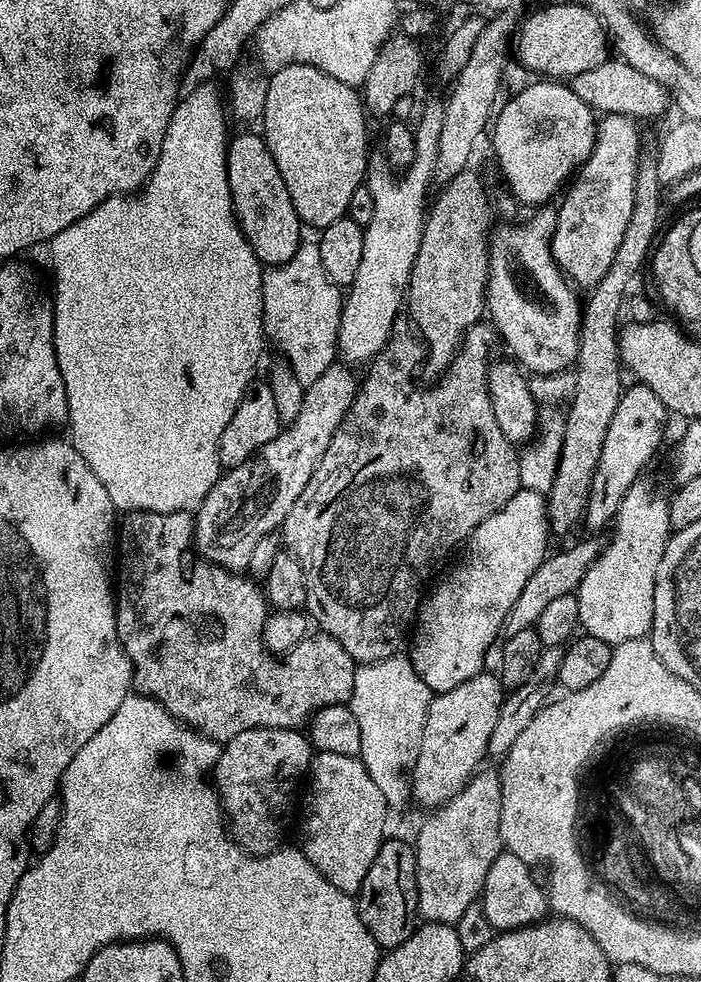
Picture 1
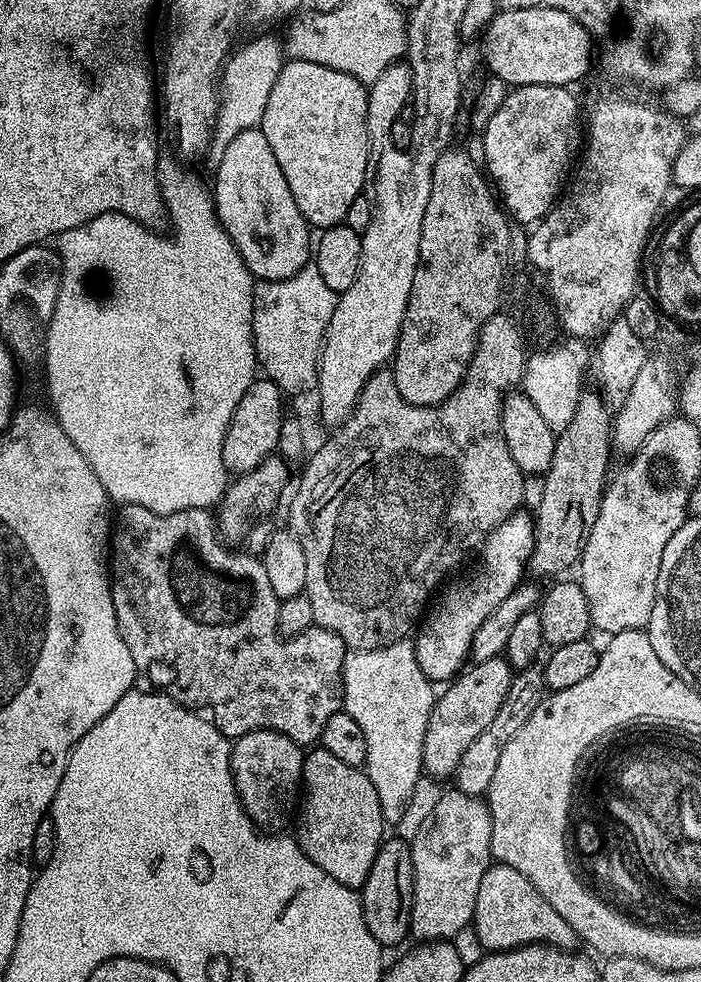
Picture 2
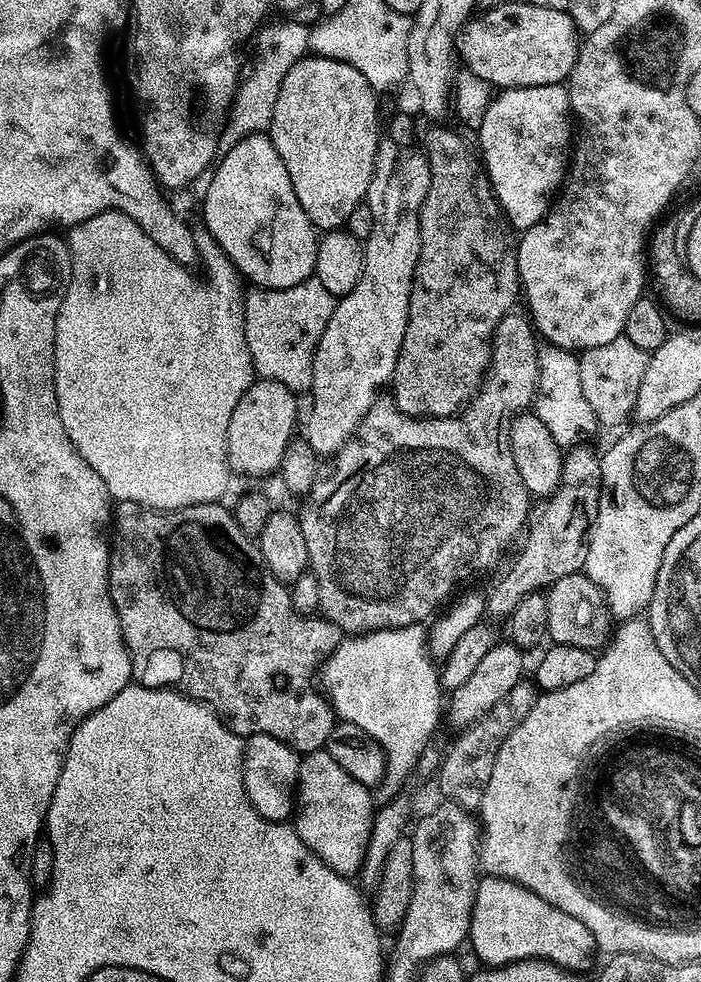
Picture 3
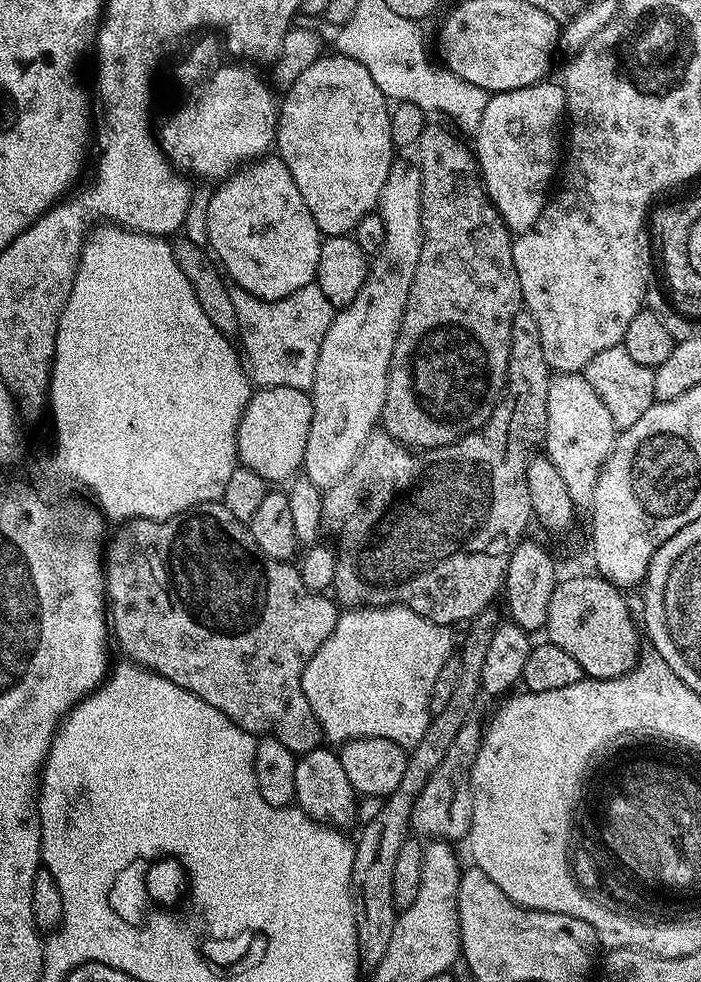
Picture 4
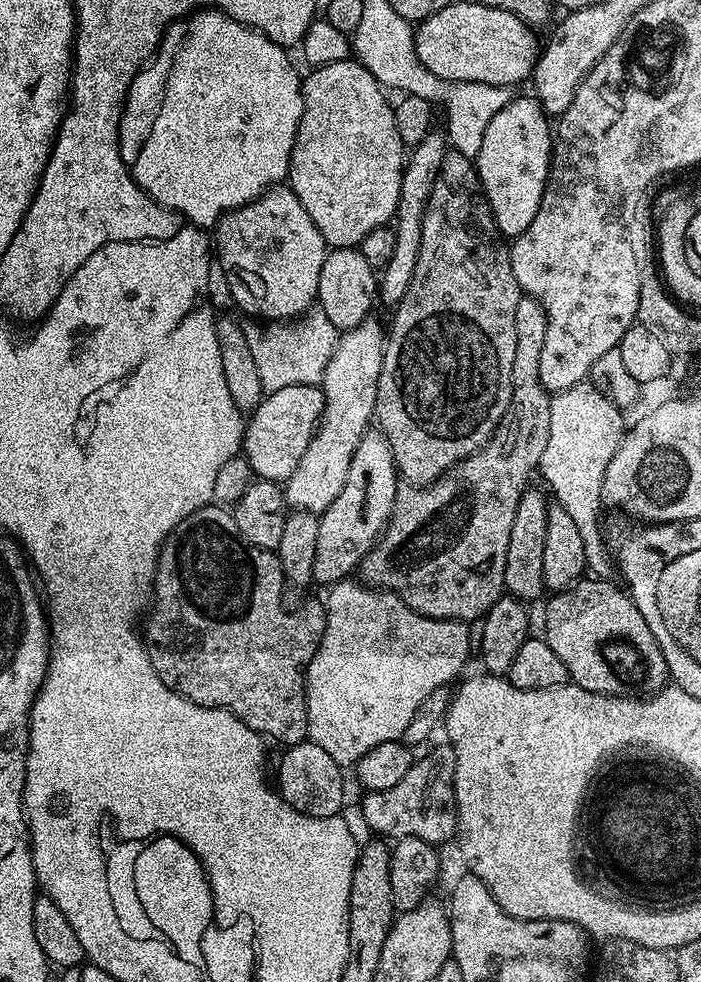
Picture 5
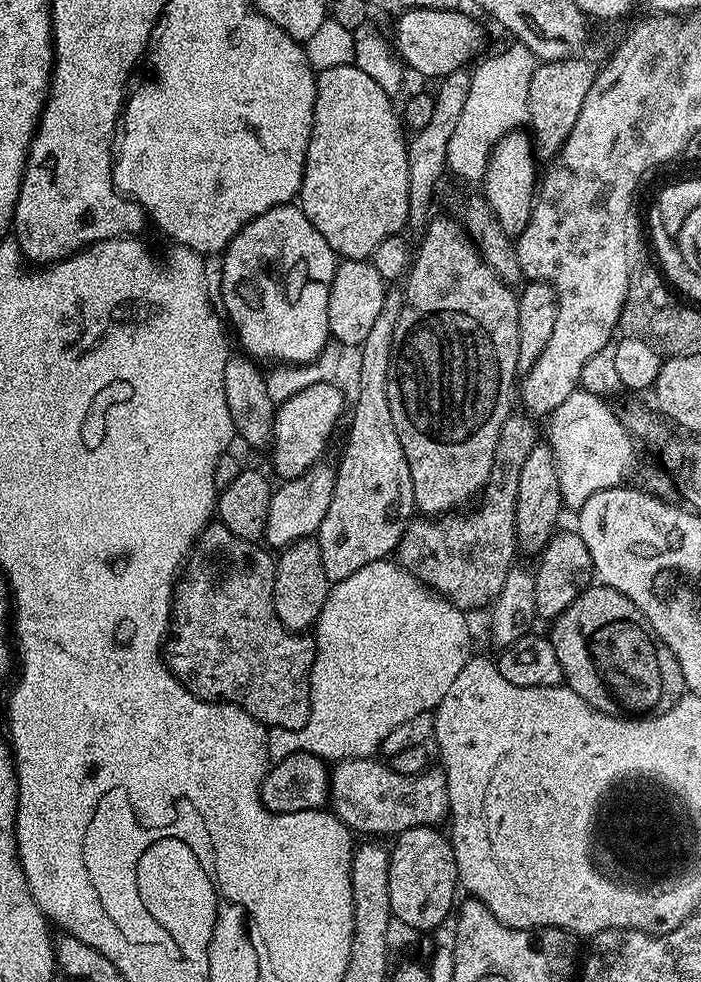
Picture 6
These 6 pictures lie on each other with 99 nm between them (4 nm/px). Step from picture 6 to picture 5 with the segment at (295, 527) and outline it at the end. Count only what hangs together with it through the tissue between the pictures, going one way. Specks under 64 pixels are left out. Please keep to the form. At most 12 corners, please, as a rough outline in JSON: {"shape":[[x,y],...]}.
{"shape":[[385,325],[339,333],[324,412],[283,485],[289,509],[327,510],[370,430]]}

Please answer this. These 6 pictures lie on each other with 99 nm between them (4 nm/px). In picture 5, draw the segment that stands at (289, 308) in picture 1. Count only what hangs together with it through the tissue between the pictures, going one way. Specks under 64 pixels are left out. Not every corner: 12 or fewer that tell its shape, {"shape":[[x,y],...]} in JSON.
{"shape":[[319,306],[244,324],[265,393],[323,385],[336,349]]}

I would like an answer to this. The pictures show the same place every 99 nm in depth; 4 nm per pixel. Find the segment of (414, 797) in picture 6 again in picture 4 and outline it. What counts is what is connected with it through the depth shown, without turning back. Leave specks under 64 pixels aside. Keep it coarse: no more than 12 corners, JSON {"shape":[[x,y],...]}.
{"shape":[[467,722],[422,786],[411,827],[463,841],[481,725]]}

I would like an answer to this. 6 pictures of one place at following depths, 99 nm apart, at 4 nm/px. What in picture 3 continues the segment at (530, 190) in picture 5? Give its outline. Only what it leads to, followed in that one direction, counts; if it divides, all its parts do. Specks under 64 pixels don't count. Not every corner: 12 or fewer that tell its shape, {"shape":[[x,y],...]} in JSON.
{"shape":[[564,84],[493,95],[478,152],[513,229],[547,216],[574,144]]}

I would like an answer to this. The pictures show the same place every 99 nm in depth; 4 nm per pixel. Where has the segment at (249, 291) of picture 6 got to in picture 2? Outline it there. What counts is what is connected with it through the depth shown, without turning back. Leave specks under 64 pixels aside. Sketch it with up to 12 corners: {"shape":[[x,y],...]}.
{"shape":[[257,127],[211,189],[257,281],[310,260],[310,225]]}

